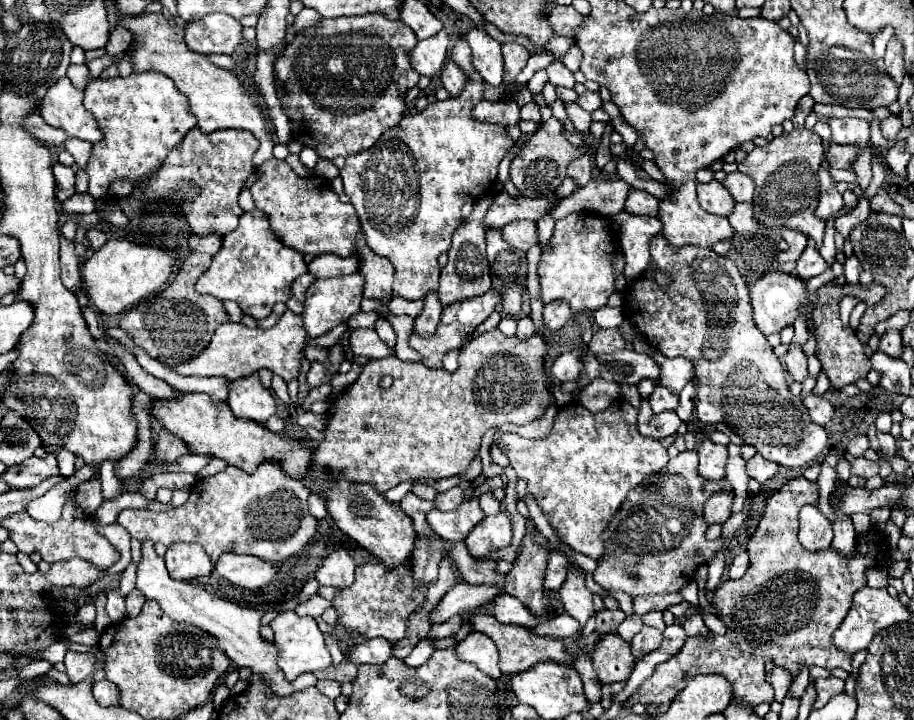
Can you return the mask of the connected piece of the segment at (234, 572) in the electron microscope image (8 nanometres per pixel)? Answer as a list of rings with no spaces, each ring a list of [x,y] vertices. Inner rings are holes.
[[[224,553],[214,563],[214,571],[220,577],[226,577],[238,587],[244,589],[258,589],[268,585],[274,575],[276,567],[268,561],[262,561],[252,555],[236,555],[236,553]]]

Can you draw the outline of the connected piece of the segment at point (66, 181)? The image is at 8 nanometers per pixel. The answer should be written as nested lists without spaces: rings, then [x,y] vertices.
[[[54,163],[52,171],[56,179],[56,199],[62,203],[76,193],[74,191],[74,171],[62,163]]]

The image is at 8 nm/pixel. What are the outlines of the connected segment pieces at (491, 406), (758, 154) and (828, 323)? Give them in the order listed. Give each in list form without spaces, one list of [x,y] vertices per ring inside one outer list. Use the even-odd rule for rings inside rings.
[[[496,329],[462,347],[462,359],[454,373],[448,373],[446,369],[428,369],[416,361],[400,361],[396,355],[370,359],[352,387],[330,405],[326,415],[326,439],[316,447],[312,459],[312,465],[316,467],[310,471],[316,471],[316,477],[322,477],[322,471],[332,471],[332,475],[348,477],[348,481],[370,483],[380,493],[402,481],[464,475],[478,455],[482,435],[488,429],[502,427],[506,423],[526,425],[540,419],[550,407],[548,375],[544,371],[546,357],[548,341],[542,335],[532,335],[522,341],[518,337],[506,337]],[[384,375],[394,379],[388,391],[378,387]]]
[[[792,129],[790,133],[782,133],[774,137],[766,147],[756,147],[748,157],[738,163],[738,171],[752,177],[754,181],[754,209],[756,209],[756,221],[764,227],[788,227],[794,231],[804,233],[806,237],[816,241],[816,247],[822,245],[824,227],[826,221],[820,221],[820,217],[814,215],[818,205],[818,169],[822,159],[824,147],[820,137],[816,137],[810,129]]]
[[[772,271],[772,273],[764,275],[762,279],[758,279],[758,281],[750,287],[752,309],[754,309],[754,323],[758,325],[758,329],[760,329],[764,335],[780,333],[784,327],[794,325],[794,321],[796,321],[800,315],[806,317],[808,329],[812,329],[812,331],[814,331],[814,337],[816,337],[816,357],[818,357],[820,363],[822,363],[822,371],[824,371],[824,373],[828,375],[828,379],[830,379],[830,389],[834,389],[834,391],[840,391],[842,387],[852,385],[852,383],[856,383],[858,379],[864,379],[864,377],[868,375],[868,371],[872,369],[870,357],[864,353],[864,345],[858,341],[856,333],[854,333],[850,327],[842,325],[842,321],[840,321],[840,299],[842,299],[844,295],[854,295],[856,299],[864,301],[866,307],[872,307],[872,305],[878,305],[878,303],[884,299],[884,293],[886,293],[884,285],[878,285],[878,283],[870,283],[868,287],[866,287],[866,285],[860,285],[860,283],[856,283],[856,285],[846,283],[844,287],[842,287],[842,285],[836,285],[836,283],[826,283],[826,285],[822,285],[814,295],[808,295],[808,293],[806,293],[806,283],[800,281],[800,277],[796,277],[796,275],[792,275],[792,273],[784,273],[784,271]]]

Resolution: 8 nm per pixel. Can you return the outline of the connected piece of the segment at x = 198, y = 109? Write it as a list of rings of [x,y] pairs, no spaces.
[[[162,13],[126,17],[124,25],[134,33],[134,45],[138,45],[138,49],[130,57],[130,61],[134,63],[134,71],[160,71],[168,75],[178,87],[178,91],[186,95],[188,111],[194,113],[194,117],[198,119],[198,127],[202,133],[212,133],[224,127],[248,129],[260,141],[260,147],[254,155],[254,167],[260,167],[264,161],[272,159],[274,139],[266,131],[266,121],[262,117],[260,107],[256,105],[256,95],[250,93],[234,73],[212,65],[200,53],[192,53],[184,45],[184,27],[168,23]]]

